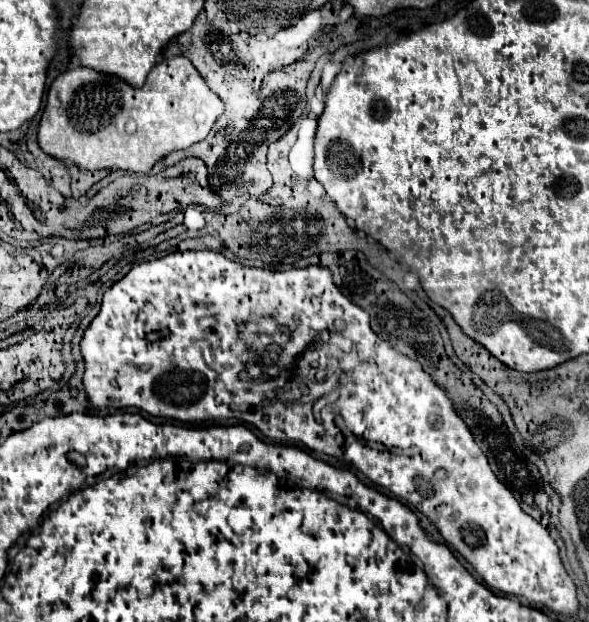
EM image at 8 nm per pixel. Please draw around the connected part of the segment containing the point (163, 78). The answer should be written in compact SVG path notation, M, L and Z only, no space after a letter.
M172 57L154 65L142 87L132 87L116 75L104 75L90 67L76 67L76 97L70 85L64 83L64 119L62 115L60 119L54 115L44 115L38 129L38 145L44 153L62 161L72 161L82 169L92 171L116 167L134 173L146 173L170 151L186 149L206 139L218 115L222 115L222 109L222 99L218 99L218 95L206 87L206 81L186 57Z

